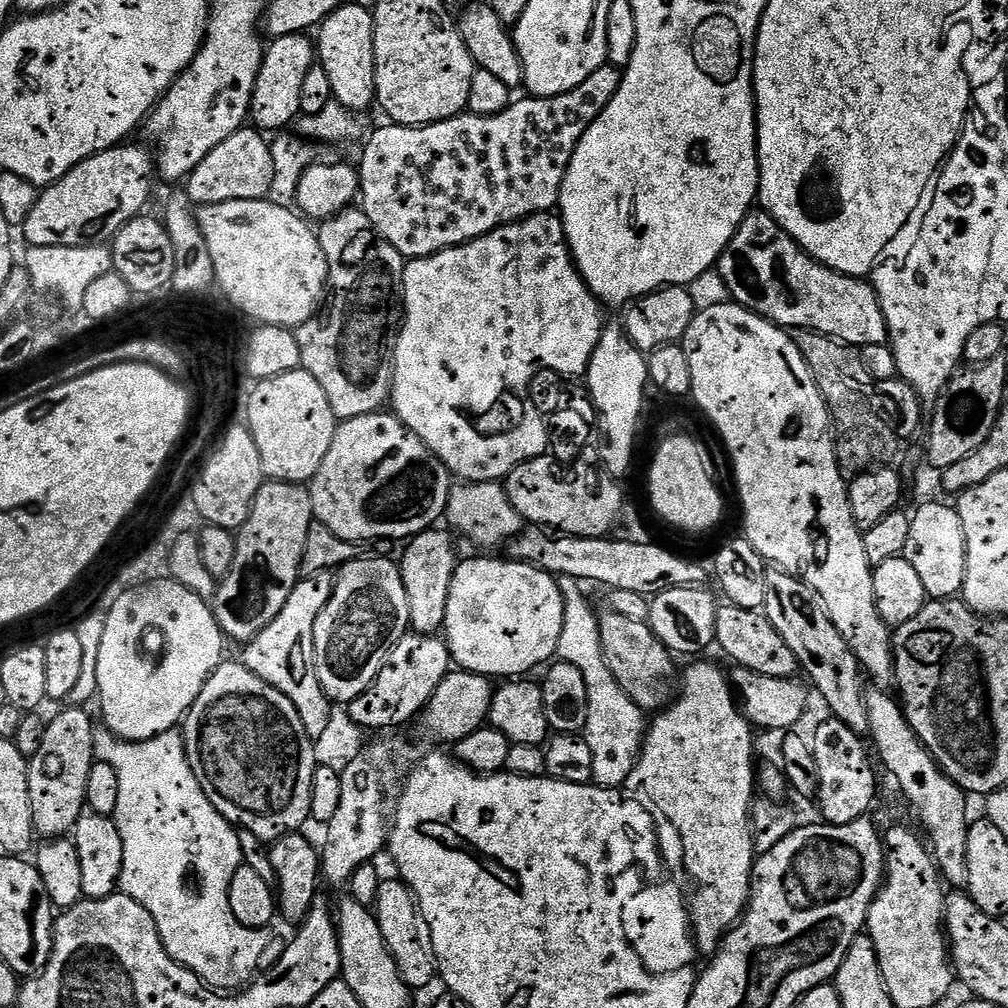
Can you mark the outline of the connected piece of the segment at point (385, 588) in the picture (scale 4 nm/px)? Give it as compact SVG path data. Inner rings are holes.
M363 556L335 573L330 602L314 622L318 682L329 700L340 706L371 688L390 650L410 632L410 602L406 602L399 563L384 556Z

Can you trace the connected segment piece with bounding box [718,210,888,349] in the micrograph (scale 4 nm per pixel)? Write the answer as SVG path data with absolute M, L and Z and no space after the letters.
M753 210L738 226L718 261L729 297L785 330L808 328L857 349L888 344L888 327L875 287L867 279L844 276L813 260L768 212Z

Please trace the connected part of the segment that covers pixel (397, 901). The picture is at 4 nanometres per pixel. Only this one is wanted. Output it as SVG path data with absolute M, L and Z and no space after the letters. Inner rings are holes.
M399 878L385 879L380 885L380 892L376 895L374 905L376 921L382 930L382 938L396 959L398 974L409 990L428 988L438 976L434 942L430 938L430 926L424 915L420 913L420 905L411 888Z

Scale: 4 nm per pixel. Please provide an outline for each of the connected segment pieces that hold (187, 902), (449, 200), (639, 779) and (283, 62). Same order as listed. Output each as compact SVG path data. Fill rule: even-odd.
M100 730L94 738L94 750L96 760L114 766L114 774L118 774L118 806L114 819L124 847L119 891L137 900L154 918L160 941L172 960L189 968L210 988L243 989L257 975L262 950L266 950L270 936L259 928L243 928L230 910L230 882L244 858L240 833L225 816L218 814L202 790L196 769L184 752L183 735L173 730L146 741L126 741L117 739L112 732ZM191 864L196 864L196 876L200 879L197 892L184 881Z
M605 66L594 70L594 74L590 74L590 78L586 78L586 82L582 82L582 86L578 86L566 94L546 98L545 100L539 98L517 99L509 104L506 110L502 110L493 116L461 114L452 116L449 120L443 120L437 124L425 124L423 126L389 123L388 128L378 129L373 136L371 133L363 145L363 147L365 146L364 153L360 156L360 164L358 163L360 173L358 200L362 205L362 210L376 227L376 232L382 238L386 238L386 242L390 242L390 246L394 246L394 250L398 250L408 260L421 260L427 256L438 254L447 248L457 248L463 244L469 244L472 240L482 238L502 226L519 224L521 220L526 219L528 216L537 216L539 212L551 213L560 203L560 191L562 190L564 175L570 166L570 158L574 158L574 150L578 146L582 134L586 134L590 122L594 122L594 118L598 118L598 114L602 114L602 110L606 110L610 98L614 98L614 94L620 85L621 75L621 69L615 66Z
M716 664L690 665L684 672L684 689L681 692L679 689L674 702L653 720L656 721L653 724L651 721L647 729L640 759L632 767L627 784L645 805L651 806L661 817L671 818L676 828L684 832L686 843L698 846L698 858L690 862L702 886L700 897L696 899L696 932L700 932L700 944L712 954L725 935L740 923L752 894L752 865L758 859L751 817L755 792L758 792L756 744L752 741L754 728L738 707L729 677Z
M290 34L289 36L277 36L271 41L272 44L267 45L250 113L251 123L257 129L265 133L276 134L287 129L284 127L292 119L293 123L301 115L302 82L306 82L306 74L310 74L310 70L318 60L317 45L313 41L311 44L308 39L309 37L304 34Z

